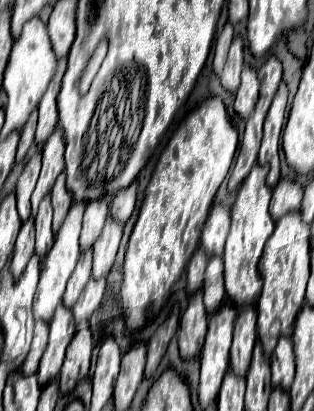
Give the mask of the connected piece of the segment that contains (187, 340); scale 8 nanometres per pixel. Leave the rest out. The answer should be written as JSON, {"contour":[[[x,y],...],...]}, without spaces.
{"contour":[[[197,292],[185,310],[177,332],[183,360],[195,358],[201,352],[201,346],[205,342],[205,332],[207,332],[207,314],[205,314],[201,292]]]}

